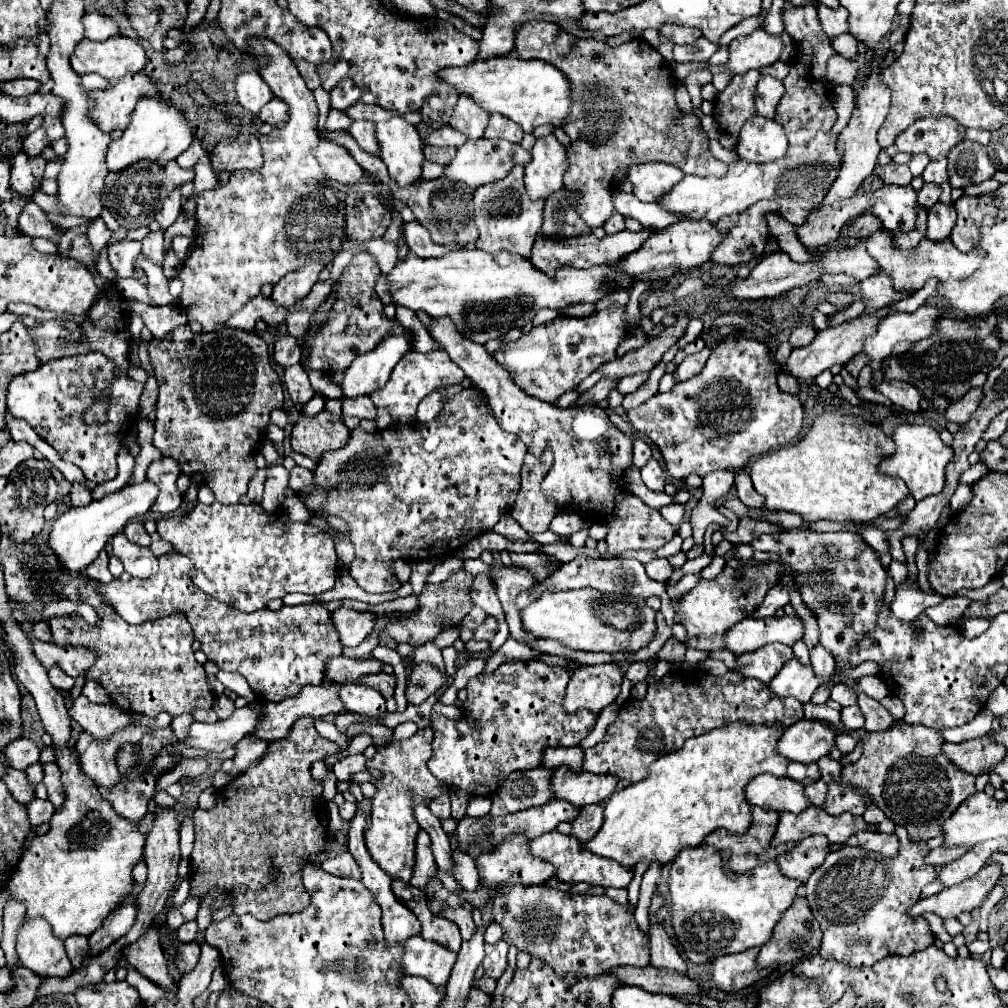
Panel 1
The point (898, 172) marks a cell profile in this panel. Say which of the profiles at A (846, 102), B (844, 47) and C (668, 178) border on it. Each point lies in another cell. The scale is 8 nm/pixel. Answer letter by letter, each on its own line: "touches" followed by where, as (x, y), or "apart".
A: apart
B: apart
C: apart

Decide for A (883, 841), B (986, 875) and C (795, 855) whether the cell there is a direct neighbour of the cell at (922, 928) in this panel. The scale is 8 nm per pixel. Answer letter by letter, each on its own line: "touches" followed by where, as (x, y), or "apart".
A: touches (878, 854)
B: touches (910, 909)
C: touches (816, 868)

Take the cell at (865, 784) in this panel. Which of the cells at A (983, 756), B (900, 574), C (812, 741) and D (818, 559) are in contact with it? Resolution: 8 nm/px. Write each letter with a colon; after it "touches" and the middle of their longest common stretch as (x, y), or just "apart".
A: touches (954, 764)
B: apart
C: apart
D: touches (883, 729)

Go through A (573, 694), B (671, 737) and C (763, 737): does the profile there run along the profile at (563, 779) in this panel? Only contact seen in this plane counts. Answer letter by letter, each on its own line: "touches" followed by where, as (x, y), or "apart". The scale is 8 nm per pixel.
A: apart
B: touches (600, 774)
C: touches (609, 797)

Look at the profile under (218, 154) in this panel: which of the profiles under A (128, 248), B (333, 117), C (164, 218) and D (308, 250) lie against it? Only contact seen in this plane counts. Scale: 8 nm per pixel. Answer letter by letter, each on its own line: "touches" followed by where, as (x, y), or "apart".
A: apart
B: apart
C: apart
D: touches (262, 157)

